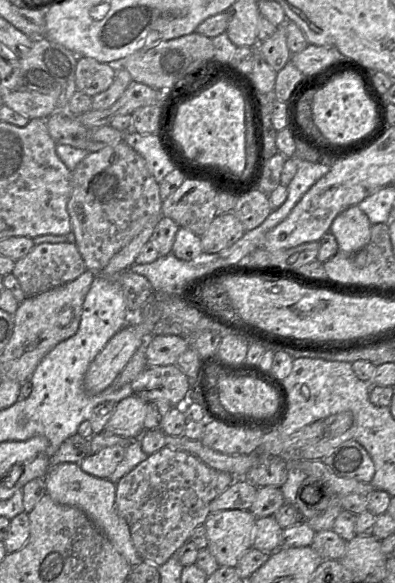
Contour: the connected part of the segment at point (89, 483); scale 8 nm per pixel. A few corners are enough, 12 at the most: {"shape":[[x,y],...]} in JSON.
{"shape":[[68,462],[44,476],[55,502],[81,509],[132,567],[143,562],[117,513],[116,484]]}

